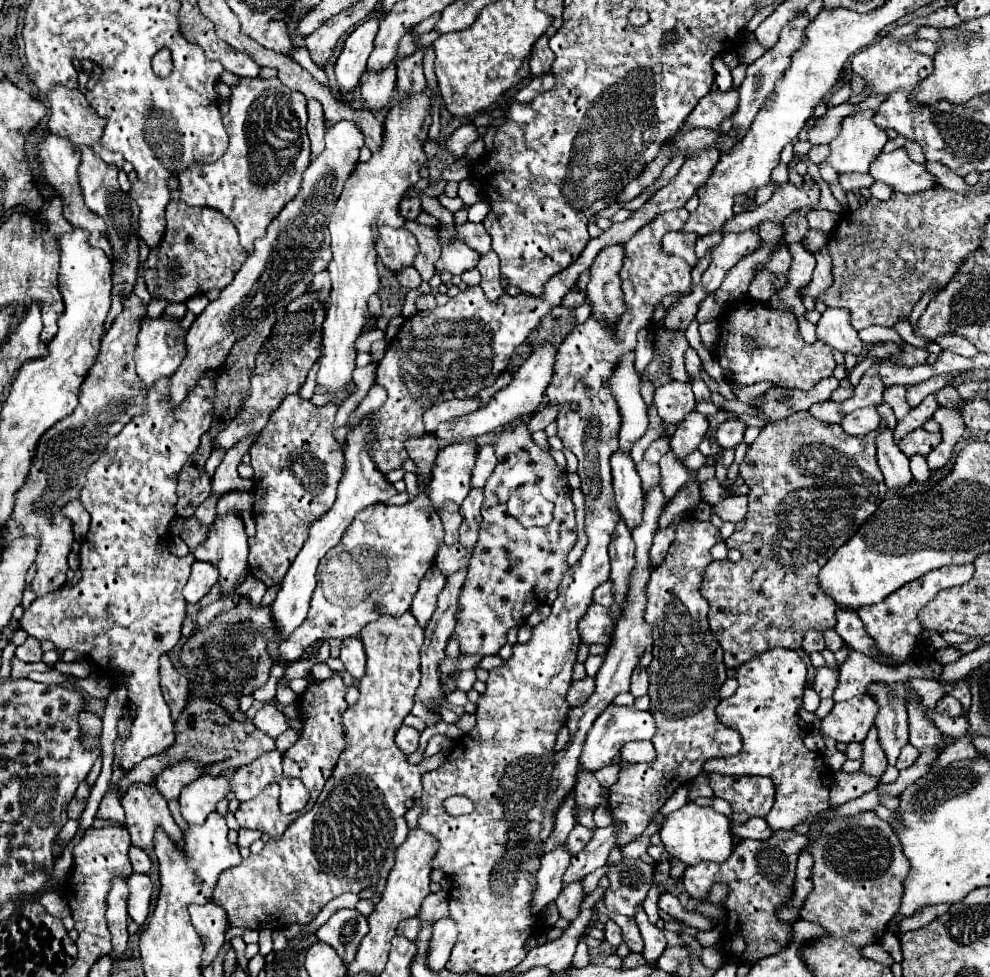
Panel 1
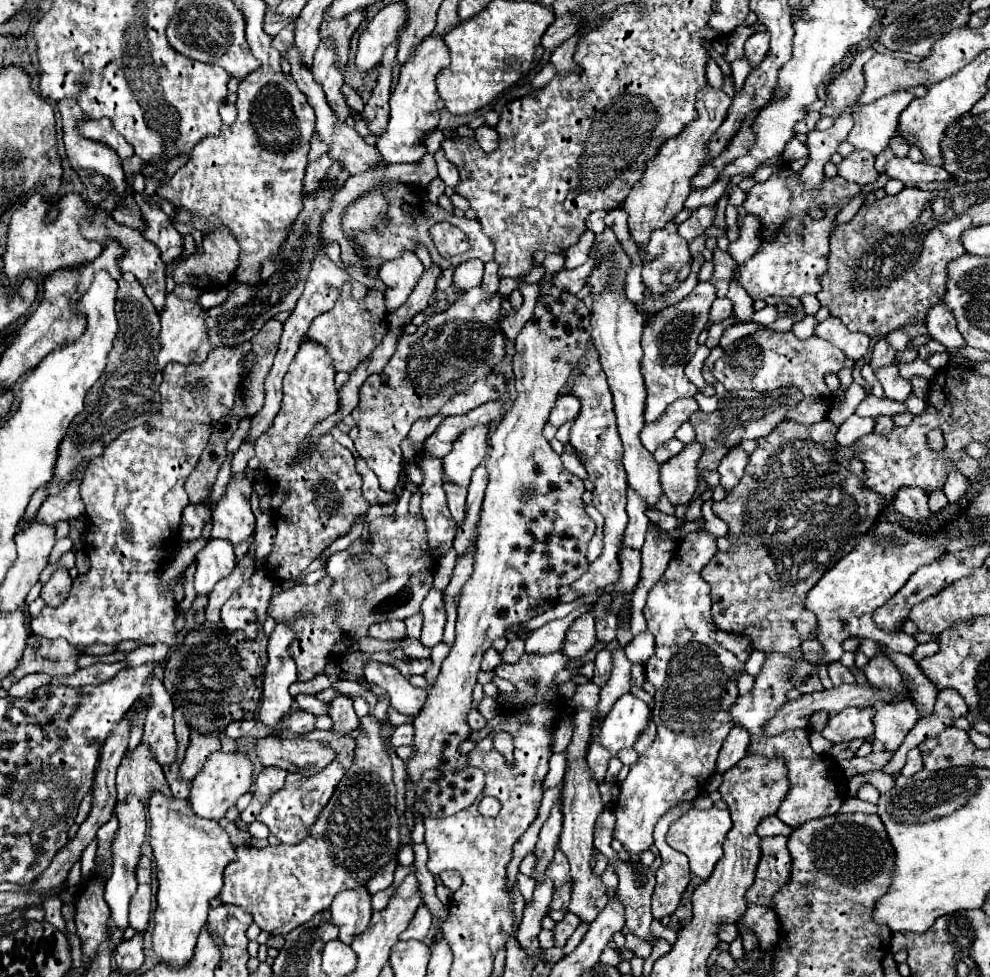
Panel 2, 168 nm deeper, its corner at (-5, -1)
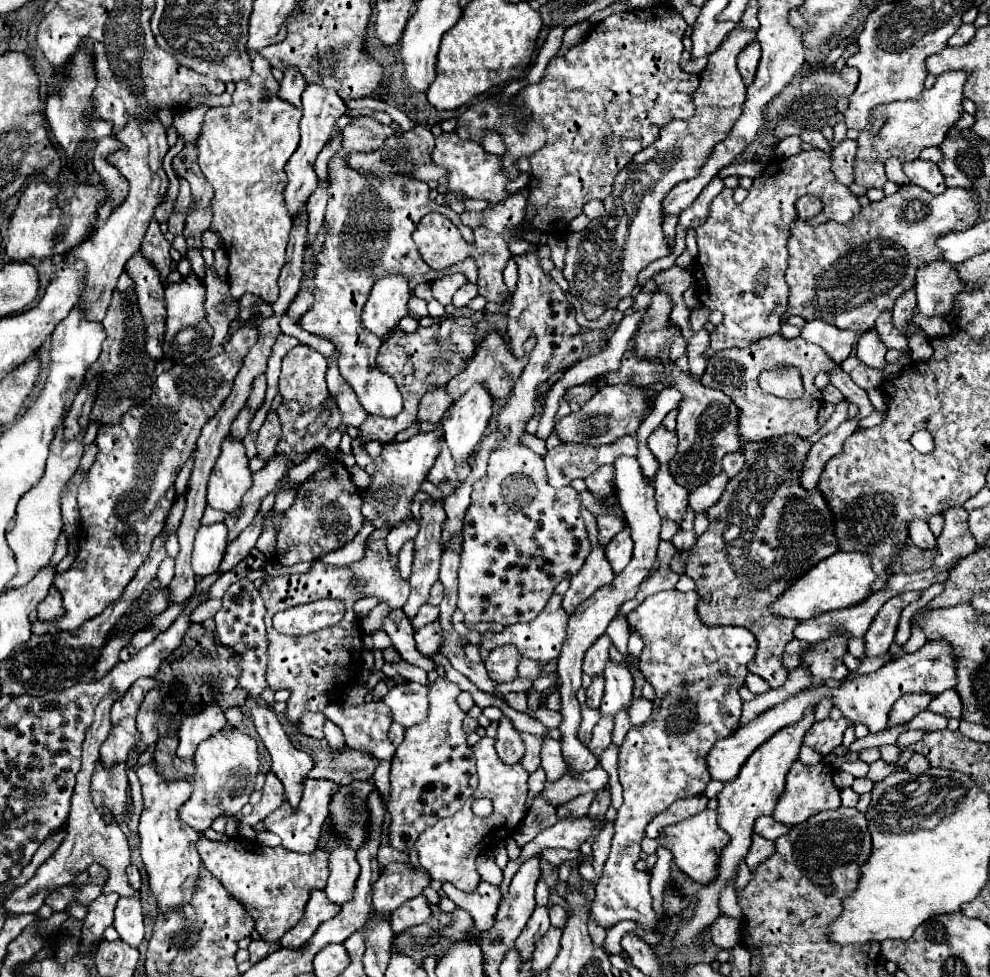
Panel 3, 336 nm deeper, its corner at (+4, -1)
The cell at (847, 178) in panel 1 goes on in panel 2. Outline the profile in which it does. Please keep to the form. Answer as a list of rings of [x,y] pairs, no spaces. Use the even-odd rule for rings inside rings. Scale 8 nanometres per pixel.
[[[854,150],[838,164],[838,176],[856,184],[872,184],[878,180],[880,174],[874,168],[874,156],[870,152]]]

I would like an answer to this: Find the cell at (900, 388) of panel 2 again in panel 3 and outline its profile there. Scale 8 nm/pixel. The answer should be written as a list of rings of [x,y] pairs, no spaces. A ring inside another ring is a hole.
[[[875,328],[861,334],[861,338],[857,342],[857,358],[863,364],[883,370],[885,352],[887,352],[887,346],[883,346],[883,342],[879,342],[879,334],[875,334]]]

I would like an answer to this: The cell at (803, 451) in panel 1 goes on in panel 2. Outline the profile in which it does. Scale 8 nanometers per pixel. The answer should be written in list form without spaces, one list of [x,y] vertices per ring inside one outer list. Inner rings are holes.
[[[828,418],[824,422],[816,422],[812,426],[804,426],[804,424],[798,424],[798,422],[782,422],[780,426],[776,426],[768,436],[760,438],[758,440],[758,448],[754,450],[754,454],[750,456],[750,462],[746,466],[746,472],[740,480],[740,484],[728,492],[728,496],[722,500],[722,502],[714,502],[712,510],[718,518],[722,518],[726,524],[728,524],[728,540],[732,542],[732,548],[728,552],[718,552],[710,562],[708,566],[704,566],[702,570],[702,578],[712,586],[712,620],[714,624],[724,630],[724,632],[732,632],[732,634],[744,634],[746,638],[750,638],[750,646],[754,650],[762,650],[762,652],[772,652],[772,650],[778,650],[778,652],[786,652],[790,654],[794,660],[796,660],[796,678],[810,678],[806,682],[802,680],[794,680],[794,688],[798,688],[802,694],[812,694],[812,692],[818,692],[822,686],[820,678],[818,678],[818,672],[816,672],[816,666],[802,660],[802,650],[800,650],[800,644],[804,640],[812,640],[812,638],[818,638],[818,622],[816,622],[816,614],[808,612],[808,608],[804,606],[804,600],[806,600],[806,594],[810,592],[810,588],[842,558],[846,556],[852,548],[854,548],[854,542],[866,534],[870,530],[870,526],[876,522],[876,518],[880,516],[886,500],[876,494],[874,490],[868,490],[868,486],[864,486],[864,464],[860,462],[860,458],[856,458],[856,452],[852,450],[852,446],[840,446],[836,442],[836,432],[838,432],[838,426],[834,422],[830,422]]]

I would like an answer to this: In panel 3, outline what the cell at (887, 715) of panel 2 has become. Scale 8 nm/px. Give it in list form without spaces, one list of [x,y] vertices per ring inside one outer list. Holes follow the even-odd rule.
[[[905,694],[903,698],[899,698],[899,702],[895,702],[891,714],[889,714],[889,726],[899,726],[909,722],[915,714],[923,712],[929,702],[931,702],[931,694]]]

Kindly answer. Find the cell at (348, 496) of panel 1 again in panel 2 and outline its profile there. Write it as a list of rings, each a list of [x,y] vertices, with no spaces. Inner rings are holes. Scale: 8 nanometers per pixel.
[[[290,622],[276,624],[276,628],[270,634],[270,640],[268,640],[268,664],[266,664],[266,670],[264,670],[266,678],[264,678],[264,694],[262,694],[262,704],[260,704],[260,710],[258,710],[258,718],[274,730],[282,728],[282,718],[290,712],[292,696],[288,692],[288,686],[298,680],[296,664],[294,664],[294,660],[290,656],[290,650],[288,650],[294,640],[296,640],[296,630],[294,630],[294,626],[290,626]]]

